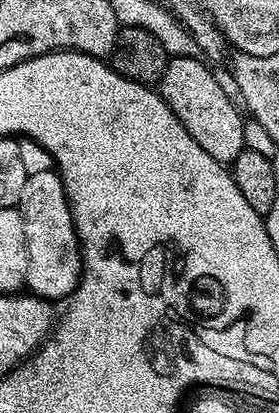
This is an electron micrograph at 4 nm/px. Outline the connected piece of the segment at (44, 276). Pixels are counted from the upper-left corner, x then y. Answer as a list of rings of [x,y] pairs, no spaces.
[[[56,169],[27,176],[18,210],[22,216],[28,250],[24,287],[46,301],[64,301],[79,286],[83,272],[83,257],[79,238],[76,236],[75,222],[72,220],[71,206]]]

